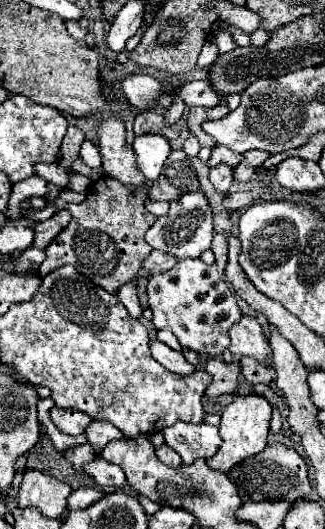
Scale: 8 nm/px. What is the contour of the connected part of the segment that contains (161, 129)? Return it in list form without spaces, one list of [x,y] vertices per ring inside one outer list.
[[[141,112],[141,114],[137,114],[137,118],[133,122],[133,132],[135,132],[135,136],[159,134],[159,136],[167,136],[167,140],[173,140],[177,136],[177,128],[167,126],[159,112]]]

